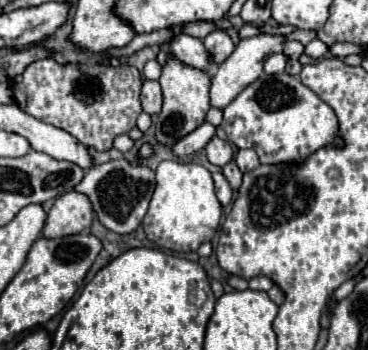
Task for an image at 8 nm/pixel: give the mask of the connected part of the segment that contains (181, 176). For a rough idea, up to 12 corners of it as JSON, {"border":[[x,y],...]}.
{"border":[[162,161],[142,221],[176,253],[214,237],[222,217],[210,171]]}

